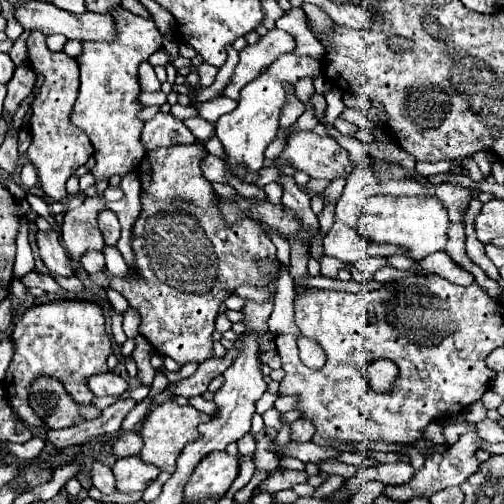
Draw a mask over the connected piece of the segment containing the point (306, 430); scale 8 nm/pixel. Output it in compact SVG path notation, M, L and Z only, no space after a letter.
M299 418L291 424L291 438L297 442L307 442L315 434L315 424L309 418Z

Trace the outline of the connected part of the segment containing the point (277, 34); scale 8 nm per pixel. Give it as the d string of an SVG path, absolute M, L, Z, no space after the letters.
M279 28L269 30L269 34L263 36L257 44L253 46L247 44L239 52L239 64L235 68L235 74L231 76L229 86L223 90L223 94L233 100L239 100L239 92L247 82L259 76L261 70L273 64L281 54L293 52L293 48L295 48L295 38Z

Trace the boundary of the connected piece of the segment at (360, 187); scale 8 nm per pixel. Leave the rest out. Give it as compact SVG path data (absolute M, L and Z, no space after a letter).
M315 94L311 98L313 106L315 106L315 112L317 112L317 118L319 118L319 123L327 126L329 130L329 135L332 138L335 138L341 147L345 148L348 151L351 160L356 164L353 174L349 176L347 180L347 186L341 194L341 198L337 200L335 204L335 222L329 230L329 234L325 236L323 244L325 244L325 254L327 256L333 256L337 260L343 260L345 264L353 264L357 260L363 260L363 258L371 258L371 256L391 256L391 254L399 254L401 248L395 248L395 244L379 244L379 242L371 242L363 236L359 236L359 230L357 230L357 220L363 212L363 204L367 202L367 198L371 198L373 194L379 194L379 182L375 180L373 176L373 166L371 165L371 158L366 151L366 146L356 139L355 137L346 137L341 135L333 125L327 124L323 118L323 112L325 112L325 96L319 96Z

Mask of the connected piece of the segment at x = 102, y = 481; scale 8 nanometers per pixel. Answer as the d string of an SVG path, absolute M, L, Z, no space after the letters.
M95 462L91 468L91 476L93 476L93 486L97 490L101 490L103 494L115 494L115 478L109 466Z

